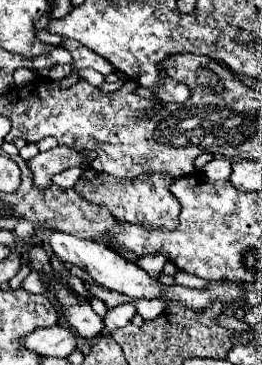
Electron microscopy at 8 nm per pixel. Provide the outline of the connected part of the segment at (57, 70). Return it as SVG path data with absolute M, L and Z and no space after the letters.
M58 64L49 70L48 77L52 81L63 79L70 76L73 72L73 67L68 64Z

